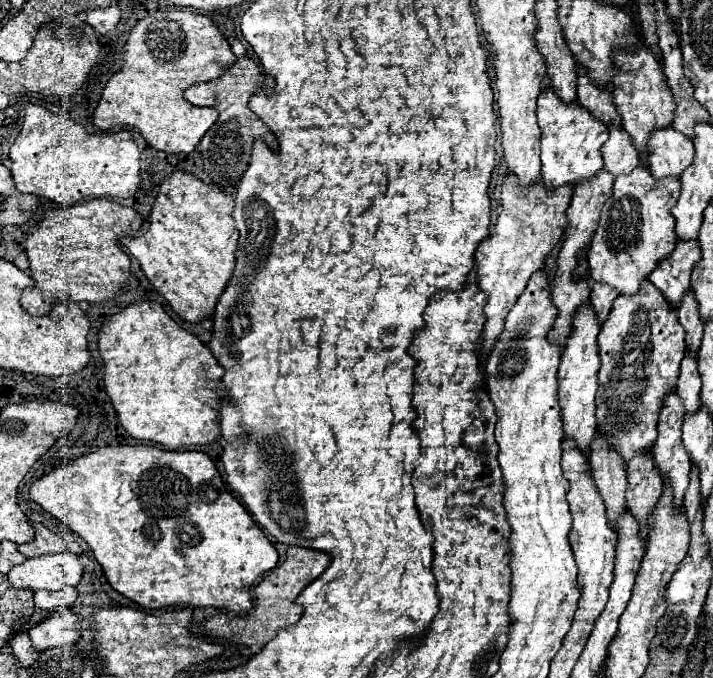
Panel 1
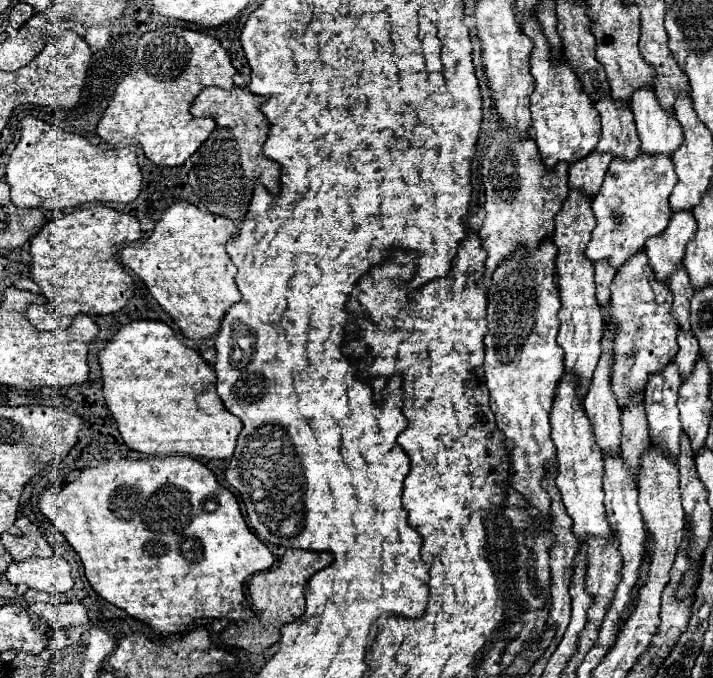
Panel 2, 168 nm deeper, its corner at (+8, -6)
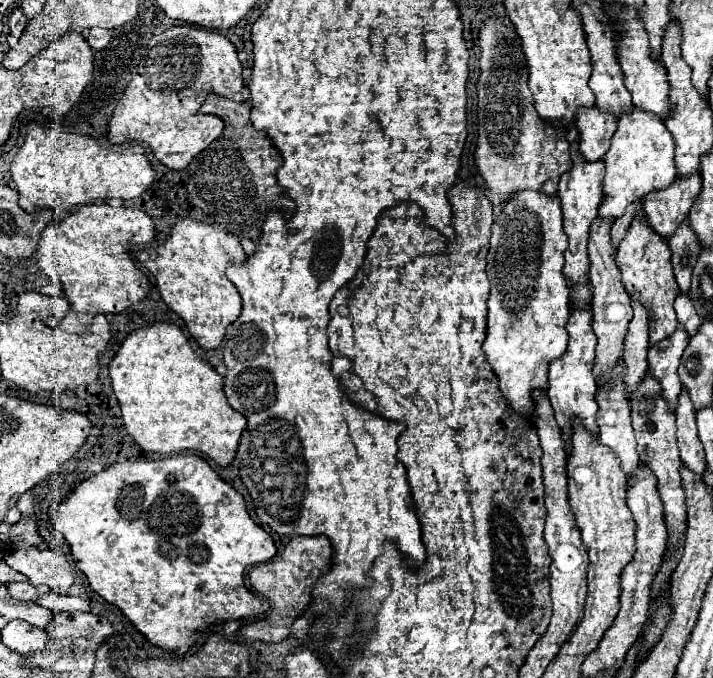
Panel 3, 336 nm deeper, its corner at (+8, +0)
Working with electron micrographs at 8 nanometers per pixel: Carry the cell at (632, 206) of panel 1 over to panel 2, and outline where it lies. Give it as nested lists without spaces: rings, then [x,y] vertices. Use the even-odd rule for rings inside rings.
[[[638,156],[632,162],[612,160],[604,184],[592,200],[596,228],[586,248],[586,258],[592,262],[608,262],[614,270],[620,270],[632,256],[640,254],[648,238],[660,236],[666,230],[672,218],[668,196],[676,182],[678,176],[672,160],[664,160],[664,156]]]

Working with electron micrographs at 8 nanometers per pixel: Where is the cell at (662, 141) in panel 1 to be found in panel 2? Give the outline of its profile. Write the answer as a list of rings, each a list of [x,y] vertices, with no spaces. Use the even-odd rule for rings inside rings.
[[[636,90],[634,100],[632,100],[632,114],[636,120],[636,130],[638,130],[638,138],[642,142],[640,150],[648,156],[674,156],[674,152],[682,146],[684,136],[682,136],[682,128],[678,124],[678,120],[674,116],[668,116],[652,90]]]

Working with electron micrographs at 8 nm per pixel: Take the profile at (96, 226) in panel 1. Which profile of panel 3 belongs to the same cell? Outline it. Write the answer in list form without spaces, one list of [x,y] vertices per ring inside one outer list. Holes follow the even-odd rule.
[[[86,204],[58,226],[44,230],[34,260],[42,275],[52,282],[50,295],[55,295],[55,279],[60,280],[72,312],[120,314],[148,294],[150,284],[136,264],[134,252],[152,240],[156,240],[156,226],[146,212],[126,206]]]

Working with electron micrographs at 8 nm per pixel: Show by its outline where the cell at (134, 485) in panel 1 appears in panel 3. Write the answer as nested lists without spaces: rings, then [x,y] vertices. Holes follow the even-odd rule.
[[[172,454],[166,456],[162,460],[136,460],[136,462],[124,462],[124,464],[114,464],[106,470],[102,470],[100,474],[90,476],[88,480],[84,480],[72,494],[72,498],[52,506],[52,520],[56,524],[56,528],[60,530],[60,534],[66,538],[66,542],[70,544],[72,550],[72,558],[76,562],[76,566],[86,574],[90,588],[100,594],[106,602],[118,606],[122,610],[122,614],[134,624],[134,628],[144,634],[144,638],[148,642],[152,642],[158,648],[164,648],[166,652],[170,652],[172,656],[184,656],[198,638],[198,632],[204,630],[210,624],[216,622],[226,622],[226,620],[240,620],[240,618],[250,618],[250,616],[258,616],[264,614],[268,610],[266,602],[260,602],[260,598],[256,594],[252,594],[246,586],[244,586],[244,570],[252,564],[258,562],[268,562],[270,558],[274,558],[276,554],[276,546],[272,536],[258,526],[244,504],[244,498],[230,486],[226,484],[214,470],[212,466],[196,456],[196,454]]]

